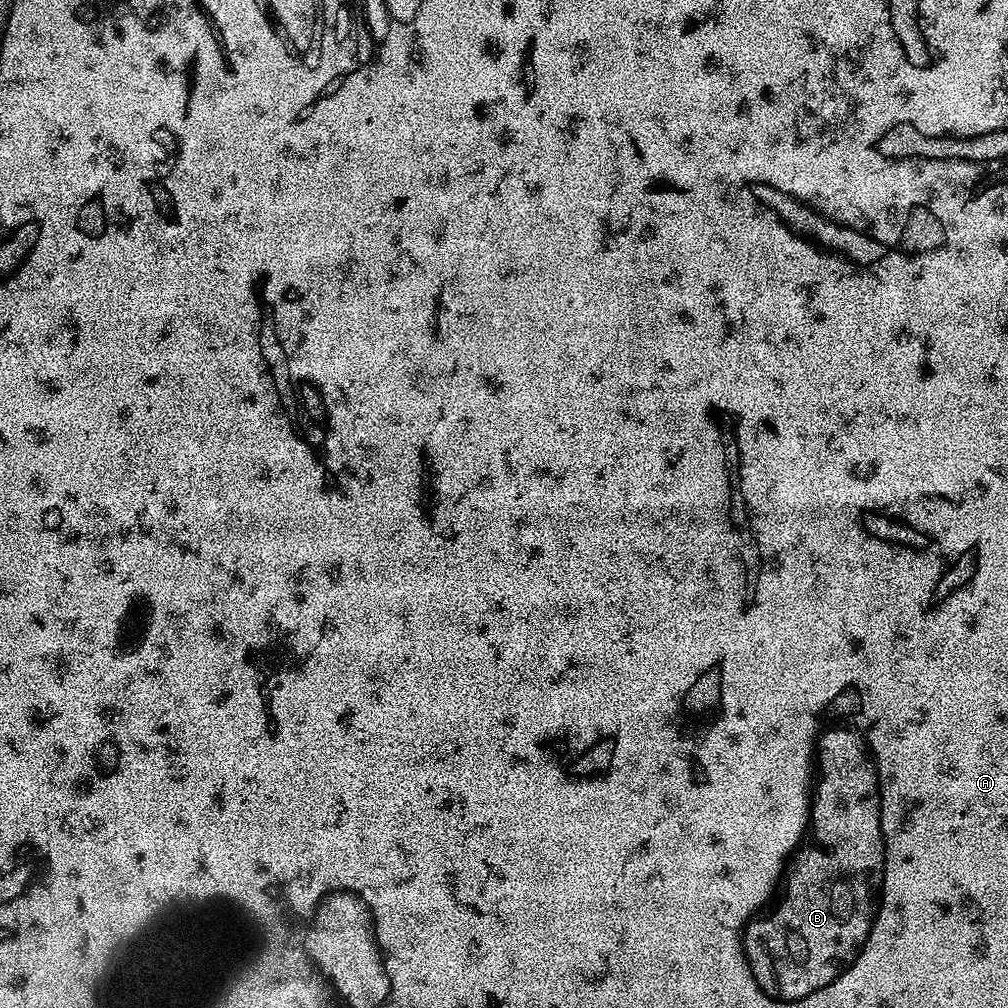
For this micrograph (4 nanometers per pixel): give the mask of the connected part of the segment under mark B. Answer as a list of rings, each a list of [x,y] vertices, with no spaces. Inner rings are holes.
[[[841,726],[837,732],[828,732],[828,736],[824,736],[822,750],[824,752],[824,781],[820,783],[820,796],[816,796],[816,844],[810,846],[810,850],[799,850],[795,853],[791,861],[792,873],[789,874],[788,885],[784,888],[784,897],[780,901],[777,899],[771,905],[773,908],[769,916],[760,914],[749,920],[742,933],[744,953],[758,986],[769,996],[782,1001],[800,1000],[804,996],[822,990],[830,982],[837,980],[841,972],[856,959],[857,952],[866,942],[868,932],[872,928],[872,918],[878,907],[878,893],[881,891],[884,879],[884,831],[880,829],[880,774],[876,771],[876,762],[868,747],[868,741],[857,729]]]

